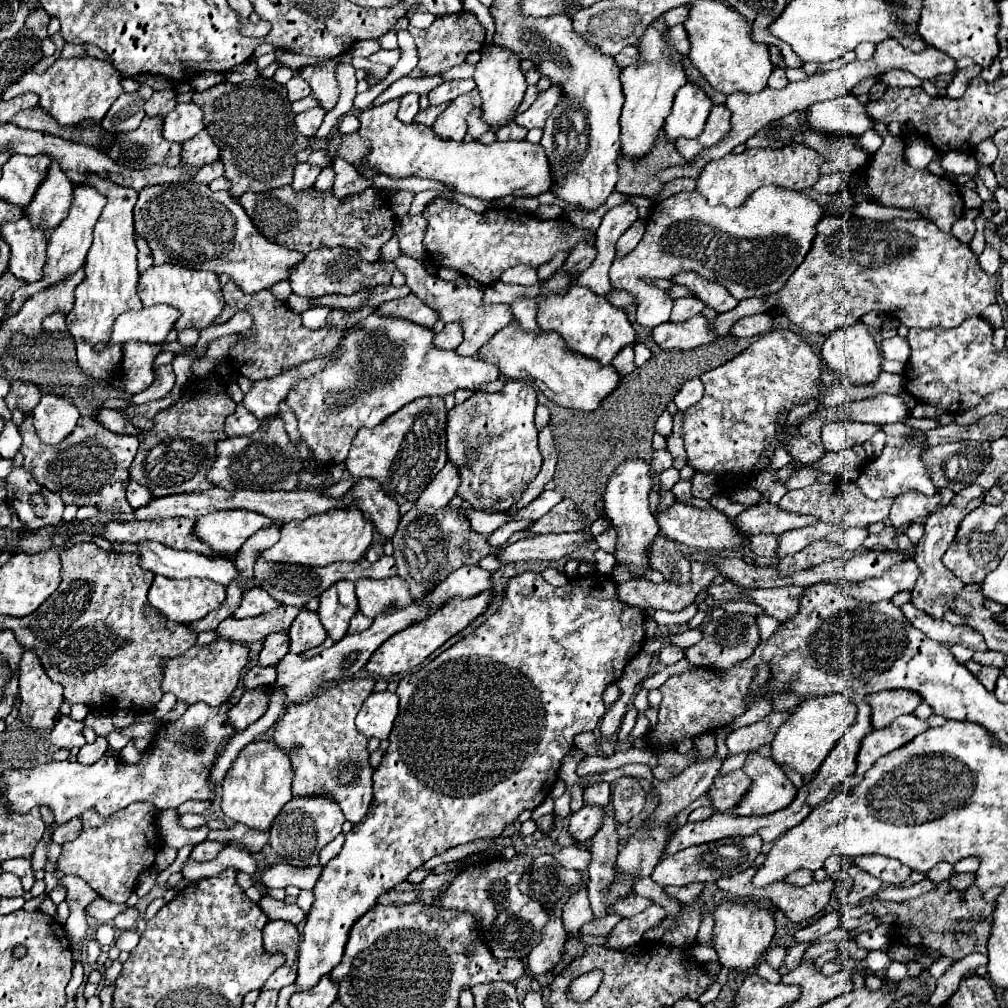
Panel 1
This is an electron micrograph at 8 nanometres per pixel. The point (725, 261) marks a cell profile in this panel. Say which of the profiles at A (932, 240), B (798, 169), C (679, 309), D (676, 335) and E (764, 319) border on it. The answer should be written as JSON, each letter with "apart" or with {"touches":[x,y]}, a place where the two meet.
{"A":{"touches":[793,272]},"B":{"touches":[747,198]},"C":{"touches":[671,310]},"D":{"touches":[661,323]},"E":"apart"}

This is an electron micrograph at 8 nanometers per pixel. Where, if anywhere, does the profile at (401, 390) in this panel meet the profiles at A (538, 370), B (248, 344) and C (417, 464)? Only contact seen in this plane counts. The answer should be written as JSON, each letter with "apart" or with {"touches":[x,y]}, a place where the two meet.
{"A":{"touches":[490,362]},"B":{"touches":[351,328]},"C":{"touches":[385,418]}}

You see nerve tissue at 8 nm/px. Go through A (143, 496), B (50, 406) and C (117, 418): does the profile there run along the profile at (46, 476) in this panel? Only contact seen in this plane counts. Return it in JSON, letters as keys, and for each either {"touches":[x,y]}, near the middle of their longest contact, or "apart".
{"A":{"touches":[125,496]},"B":{"touches":[44,441]},"C":{"touches":[113,431]}}

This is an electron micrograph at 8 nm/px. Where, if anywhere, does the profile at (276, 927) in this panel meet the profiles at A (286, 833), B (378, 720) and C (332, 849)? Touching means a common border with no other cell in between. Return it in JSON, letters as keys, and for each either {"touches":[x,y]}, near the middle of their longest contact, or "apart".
{"A":"apart","B":"apart","C":"apart"}

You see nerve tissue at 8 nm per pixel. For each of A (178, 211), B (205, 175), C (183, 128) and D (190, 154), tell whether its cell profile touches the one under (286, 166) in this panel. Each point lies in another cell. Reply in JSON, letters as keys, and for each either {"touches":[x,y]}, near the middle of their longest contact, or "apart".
{"A":{"touches":[232,195]},"B":{"touches":[222,164]},"C":{"touches":[201,111]},"D":{"touches":[213,141]}}

